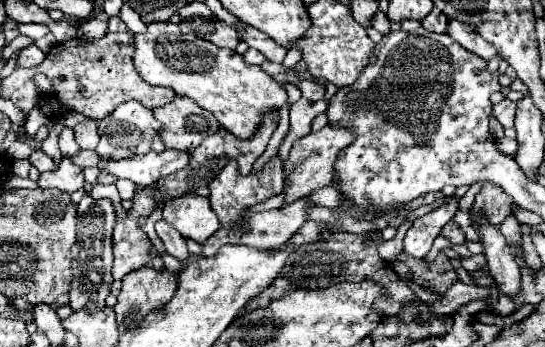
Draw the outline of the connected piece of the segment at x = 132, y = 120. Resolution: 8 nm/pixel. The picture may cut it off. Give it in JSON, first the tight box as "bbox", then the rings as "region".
{"bbox":[99,101,161,157],"region":[[[125,101],[99,123],[99,157],[115,155],[129,157],[133,153],[147,153],[151,149],[151,137],[157,135],[161,123],[155,121],[151,109],[137,101]]]}

